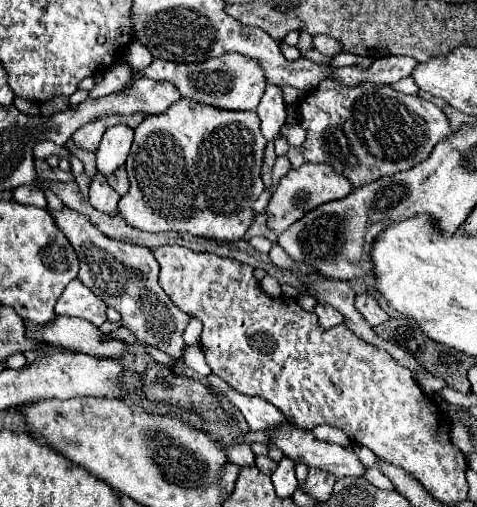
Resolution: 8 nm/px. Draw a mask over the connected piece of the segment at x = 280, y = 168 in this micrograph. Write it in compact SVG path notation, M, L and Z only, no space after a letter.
M277 157L277 161L275 161L275 167L273 167L273 173L271 173L271 189L275 189L277 187L277 183L279 183L279 179L287 173L291 169L291 165L289 165L289 159L287 157Z

